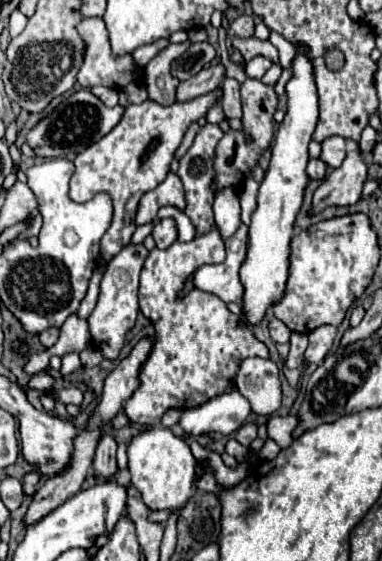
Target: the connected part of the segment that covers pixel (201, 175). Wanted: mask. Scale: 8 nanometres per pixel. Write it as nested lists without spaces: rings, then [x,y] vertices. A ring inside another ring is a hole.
[[[206,124],[198,130],[194,144],[190,146],[190,150],[180,158],[180,170],[178,176],[184,184],[186,190],[186,214],[188,218],[194,222],[198,234],[206,234],[214,228],[214,214],[212,214],[212,204],[214,204],[214,188],[210,184],[214,184],[214,148],[218,144],[218,140],[224,136],[224,132],[220,130],[218,124]]]

